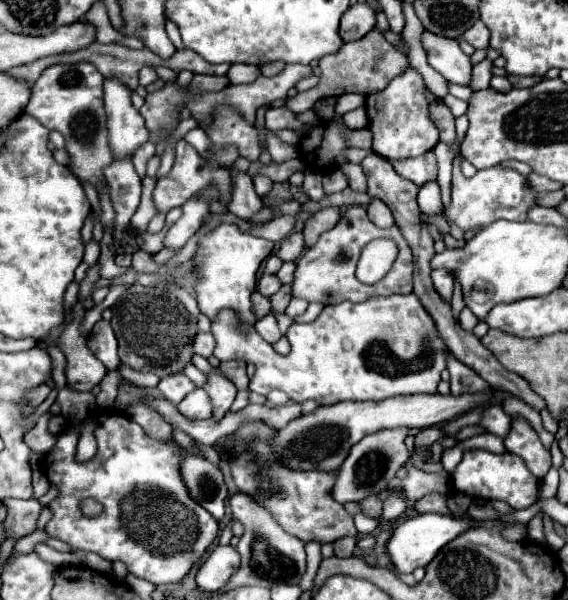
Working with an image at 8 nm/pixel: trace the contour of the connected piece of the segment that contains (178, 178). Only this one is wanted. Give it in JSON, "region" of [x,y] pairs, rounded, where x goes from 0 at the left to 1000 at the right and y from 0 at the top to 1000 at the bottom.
{"region":[[[317,233],[306,247],[310,253],[310,267],[306,267],[306,277],[299,283],[299,290],[292,297],[282,297],[275,303],[275,313],[271,313],[271,337],[275,337],[275,347],[278,353],[296,353],[299,347],[306,343],[320,343],[327,333],[335,333],[349,317],[363,317],[370,310],[377,310],[380,317],[394,317],[394,333],[405,337],[408,330],[408,307],[405,307],[405,283],[401,280],[377,280],[370,277],[345,250],[342,243],[335,243],[327,233]]]}

